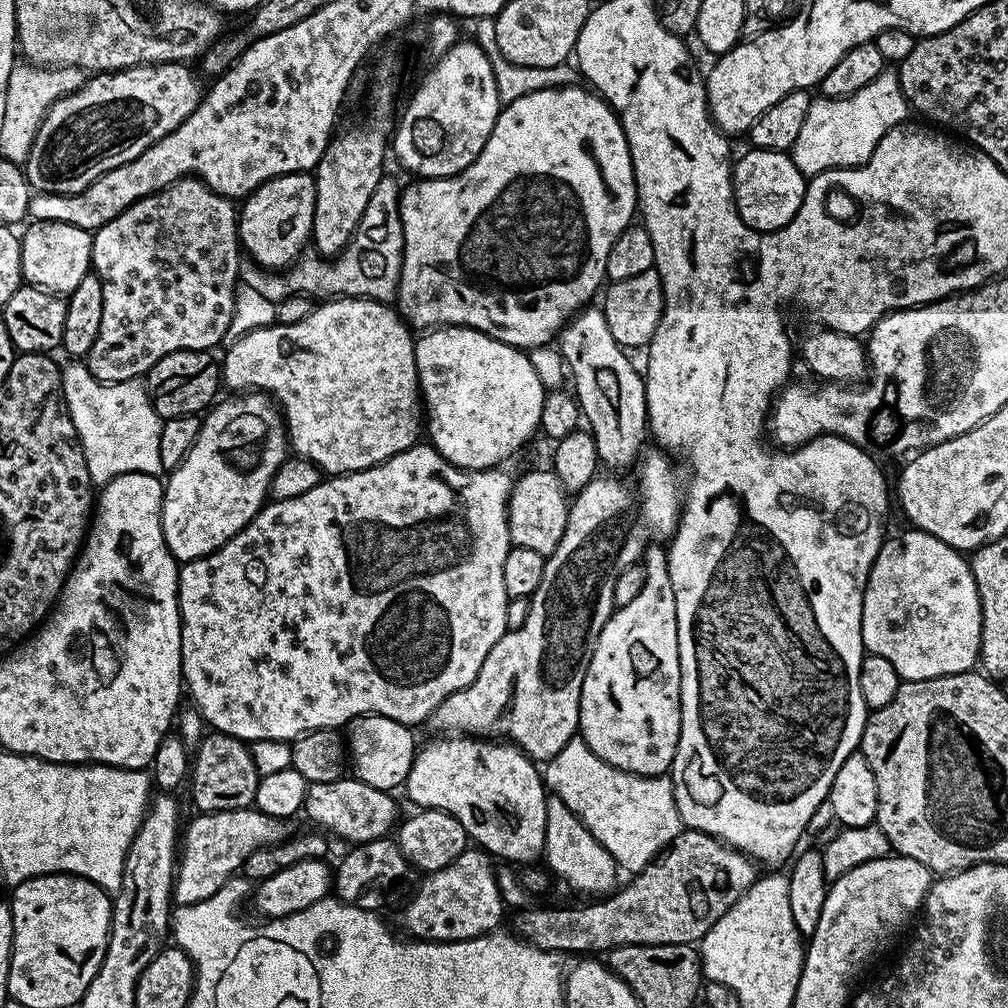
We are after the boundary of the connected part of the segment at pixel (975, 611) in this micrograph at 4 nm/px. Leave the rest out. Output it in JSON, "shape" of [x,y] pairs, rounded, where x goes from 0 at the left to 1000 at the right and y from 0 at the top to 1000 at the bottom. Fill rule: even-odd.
{"shape":[[[904,526],[872,541],[869,556],[857,582],[855,601],[855,633],[857,642],[866,651],[881,655],[881,663],[889,666],[894,676],[926,675],[967,664],[970,659],[972,626],[976,608],[972,585],[964,568],[963,559],[947,544],[914,526]]]}

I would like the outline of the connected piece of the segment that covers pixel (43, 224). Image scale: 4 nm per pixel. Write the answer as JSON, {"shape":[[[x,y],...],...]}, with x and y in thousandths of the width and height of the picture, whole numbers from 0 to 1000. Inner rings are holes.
{"shape":[[[37,218],[29,221],[29,226],[20,234],[20,247],[22,248],[22,272],[24,278],[37,286],[45,286],[48,290],[57,292],[69,292],[81,280],[83,274],[88,273],[91,260],[91,235],[92,231],[84,226],[69,224],[53,218]]]}

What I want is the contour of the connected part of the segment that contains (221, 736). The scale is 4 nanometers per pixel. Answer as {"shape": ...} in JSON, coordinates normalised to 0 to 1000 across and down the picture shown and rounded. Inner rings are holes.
{"shape":[[[211,725],[203,729],[192,743],[192,753],[188,758],[188,778],[193,805],[223,806],[247,801],[248,784],[258,775],[258,767],[252,760],[247,739],[241,734],[226,730],[223,726]],[[210,729],[210,730],[209,730]]]}

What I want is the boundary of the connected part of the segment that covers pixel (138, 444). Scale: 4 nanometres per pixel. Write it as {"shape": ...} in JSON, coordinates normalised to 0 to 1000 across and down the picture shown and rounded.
{"shape":[[[67,359],[63,361],[63,398],[67,404],[69,415],[73,419],[73,427],[79,441],[83,443],[83,453],[87,459],[87,469],[92,481],[108,480],[113,474],[130,468],[140,468],[150,472],[159,472],[159,412],[151,405],[151,397],[147,394],[146,384],[138,376],[122,377],[116,381],[102,381],[95,377],[87,366],[86,360]]]}

